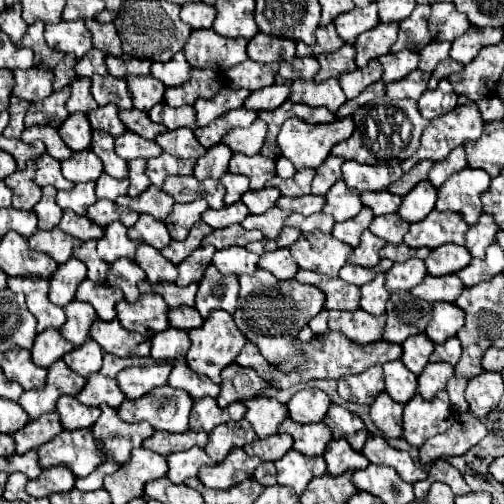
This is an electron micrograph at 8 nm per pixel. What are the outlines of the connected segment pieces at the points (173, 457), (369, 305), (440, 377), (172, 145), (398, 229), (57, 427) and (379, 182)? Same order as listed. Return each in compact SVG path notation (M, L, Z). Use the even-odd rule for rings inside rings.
M191 448L185 452L173 452L167 456L169 472L167 478L175 484L181 484L189 476L197 476L199 468L205 464L213 464L213 460L205 454L203 448Z
M377 274L369 284L361 286L361 308L373 316L381 316L389 300L389 292L385 290L383 280L385 276Z
M435 362L435 364L427 364L425 370L419 374L419 388L417 392L425 398L431 400L431 396L435 396L435 392L443 390L447 386L447 380L453 376L453 366L451 364L443 364L443 362Z
M179 128L179 130L167 130L155 138L155 142L163 148L163 152L169 152L179 158L199 158L203 156L205 148L195 140L195 134L191 128Z
M387 214L387 216L375 216L369 230L383 238L385 242L393 242L393 244L399 244L403 242L403 236L405 232L409 230L409 222L405 222L399 214Z
M47 412L41 418L31 420L27 428L21 428L19 432L13 434L15 444L17 444L17 454L25 454L29 450L39 448L41 444L53 440L59 432L63 432L63 426L59 422L57 412Z
M355 160L343 162L343 178L349 184L349 188L355 188L357 192L385 190L391 182L399 180L401 174L403 174L401 166L383 168L383 166L359 164Z

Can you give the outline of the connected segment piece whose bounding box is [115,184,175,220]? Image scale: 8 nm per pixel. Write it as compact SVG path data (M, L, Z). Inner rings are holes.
M151 184L143 194L139 194L137 198L119 196L115 202L117 202L119 206L133 208L135 212L151 214L151 216L155 216L157 220L165 220L165 218L167 218L167 212L171 212L171 208L173 208L173 204L175 204L173 196L169 196L169 194L163 192L161 188L155 188L153 184Z

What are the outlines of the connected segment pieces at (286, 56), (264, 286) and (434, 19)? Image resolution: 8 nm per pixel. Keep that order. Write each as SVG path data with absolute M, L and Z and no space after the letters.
M257 32L247 44L247 54L255 62L283 62L295 58L295 42L293 40L281 40L263 32Z
M257 268L257 272L253 272L251 276L249 274L241 276L241 292L233 318L237 328L245 334L245 338L255 342L263 356L267 356L267 360L271 360L285 372L291 372L291 368L297 368L301 360L301 352L293 346L297 334L323 308L325 294L317 286L301 284L297 280L283 282L271 276L267 270Z
M439 2L431 6L431 18L429 18L429 32L433 40L449 40L453 42L457 36L467 32L469 28L467 16L457 12L455 4L451 2Z

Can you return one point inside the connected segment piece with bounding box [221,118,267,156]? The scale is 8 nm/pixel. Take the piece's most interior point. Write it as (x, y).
(249, 140)

